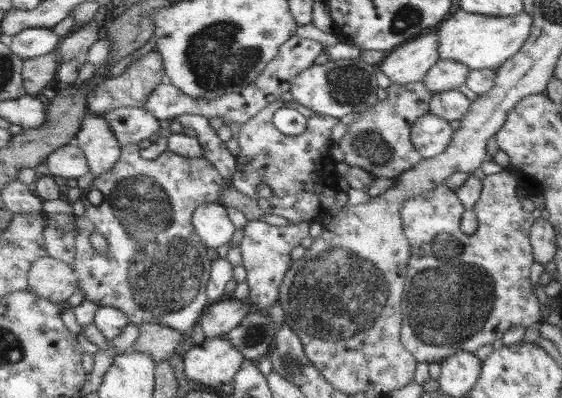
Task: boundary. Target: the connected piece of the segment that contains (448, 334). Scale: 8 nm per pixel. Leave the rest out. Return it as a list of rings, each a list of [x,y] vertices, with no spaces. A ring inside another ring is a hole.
[[[507,170],[485,175],[479,198],[472,208],[477,227],[469,235],[459,229],[463,208],[453,189],[439,184],[404,200],[400,218],[410,243],[406,277],[411,278],[411,282],[407,282],[407,294],[403,294],[403,334],[407,350],[411,350],[417,363],[438,363],[457,351],[473,353],[478,346],[501,339],[510,326],[527,327],[541,321],[539,302],[528,279],[529,266],[533,264],[528,232],[534,218],[521,207],[515,195],[516,187],[515,178]]]

